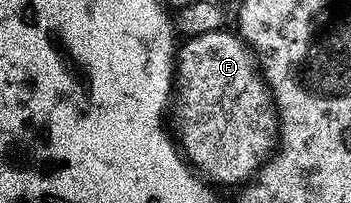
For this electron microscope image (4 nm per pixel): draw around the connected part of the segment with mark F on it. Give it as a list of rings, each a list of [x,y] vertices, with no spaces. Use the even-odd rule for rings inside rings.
[[[228,28],[207,31],[203,35],[188,38],[178,48],[175,92],[171,98],[171,129],[185,160],[204,180],[217,187],[237,185],[245,180],[248,182],[262,163],[269,160],[279,136],[273,99],[259,72],[253,50],[236,32]]]

